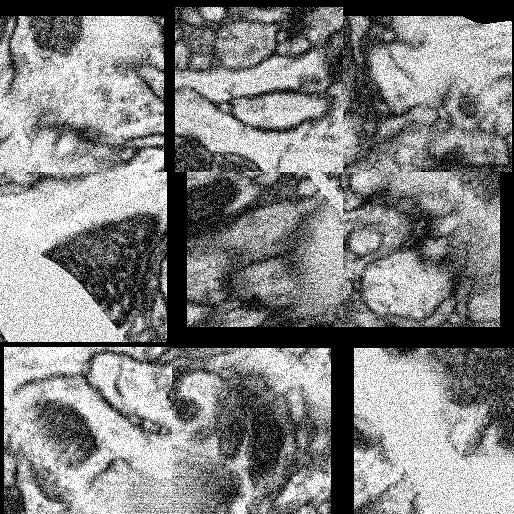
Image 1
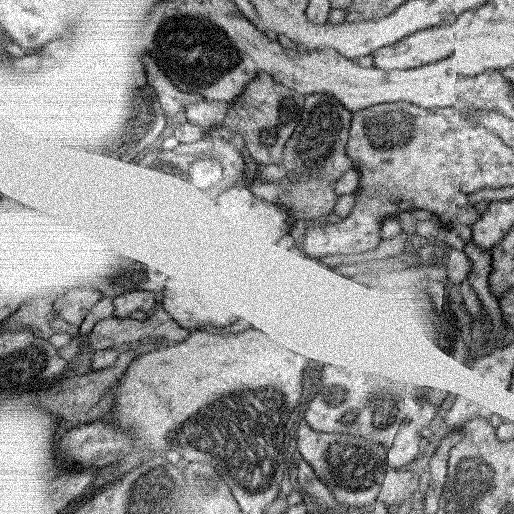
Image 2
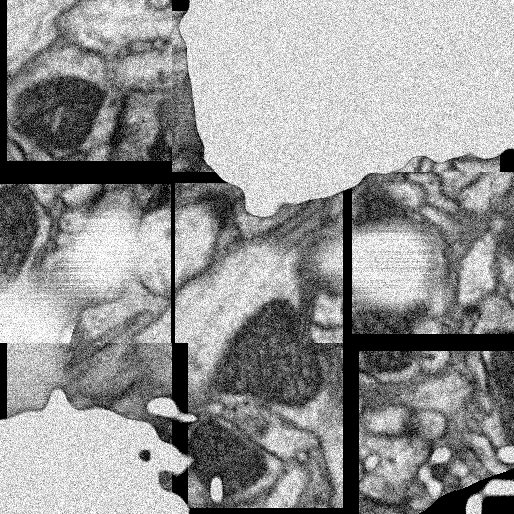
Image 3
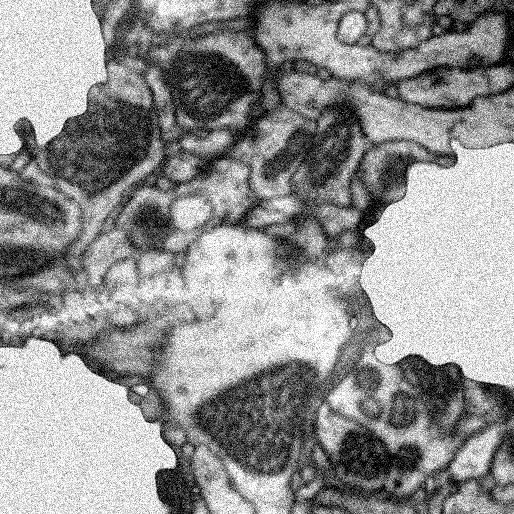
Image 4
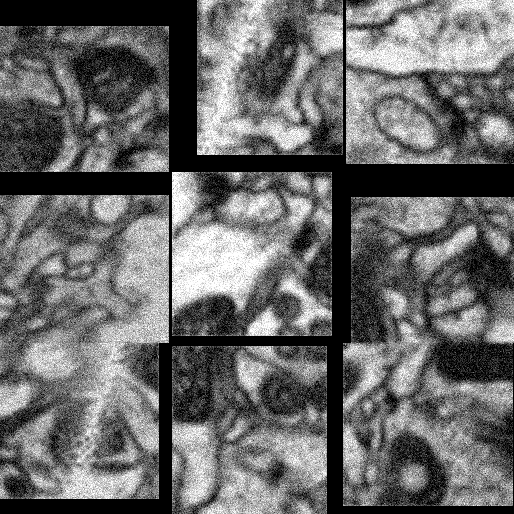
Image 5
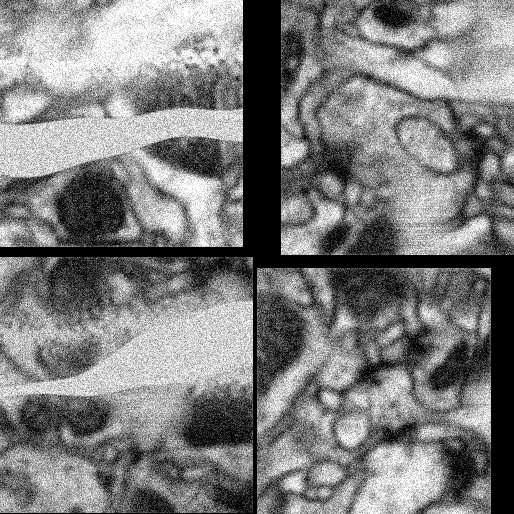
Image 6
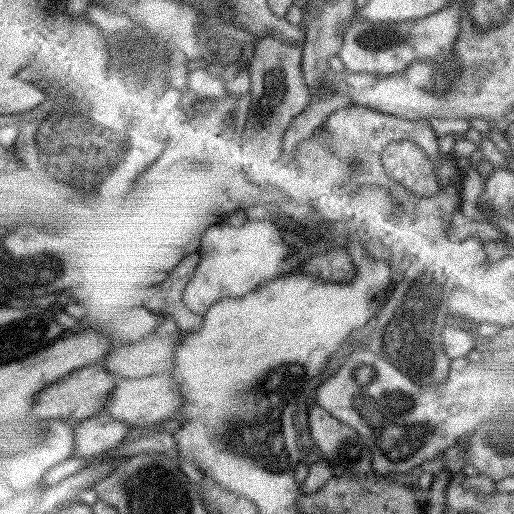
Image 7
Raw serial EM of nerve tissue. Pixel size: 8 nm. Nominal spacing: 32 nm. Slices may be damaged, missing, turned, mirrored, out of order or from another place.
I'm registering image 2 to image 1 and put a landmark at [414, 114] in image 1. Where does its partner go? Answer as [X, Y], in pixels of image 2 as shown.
[47, 51]

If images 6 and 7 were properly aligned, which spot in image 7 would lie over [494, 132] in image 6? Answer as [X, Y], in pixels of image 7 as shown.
[477, 150]

